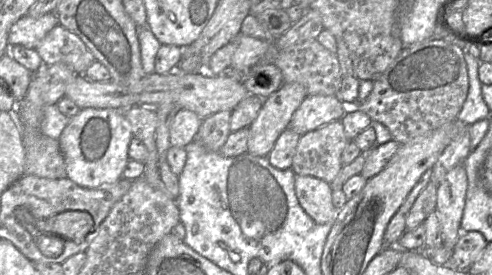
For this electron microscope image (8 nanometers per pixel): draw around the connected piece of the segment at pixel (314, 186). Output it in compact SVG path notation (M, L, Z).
M295 176L295 192L300 206L317 224L334 222L337 209L332 203L329 183L312 176Z

